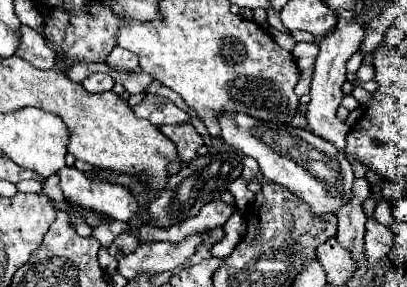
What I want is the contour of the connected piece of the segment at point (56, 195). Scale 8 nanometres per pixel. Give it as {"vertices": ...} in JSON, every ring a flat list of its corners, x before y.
{"vertices":[[52,175,49,178,46,178,43,184,42,193,48,195,51,199,55,201,65,200,59,186,59,177,57,175]]}

